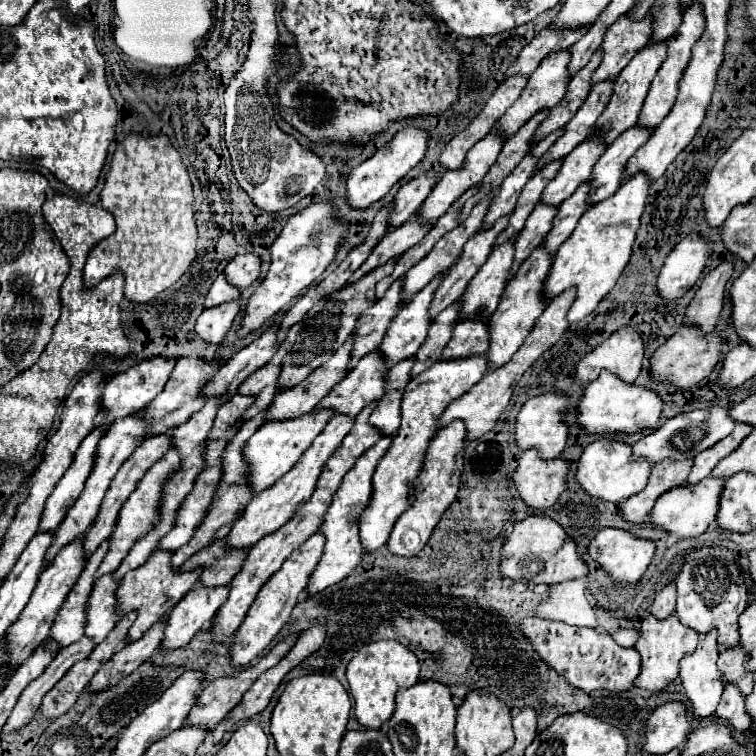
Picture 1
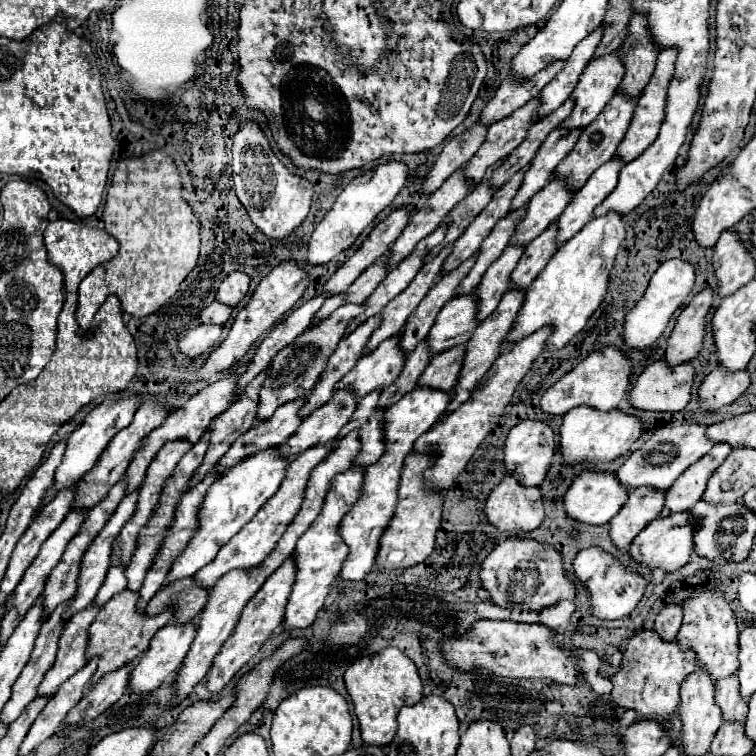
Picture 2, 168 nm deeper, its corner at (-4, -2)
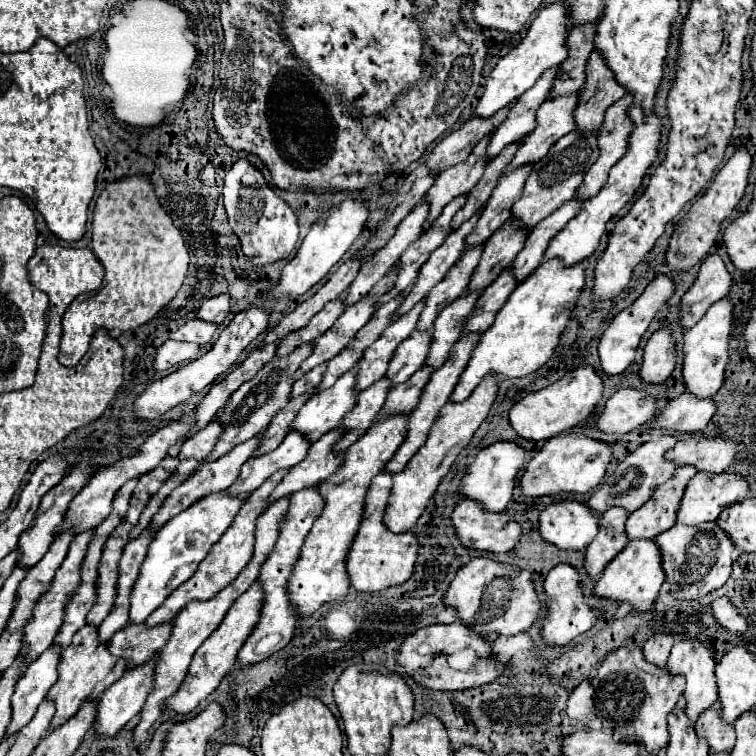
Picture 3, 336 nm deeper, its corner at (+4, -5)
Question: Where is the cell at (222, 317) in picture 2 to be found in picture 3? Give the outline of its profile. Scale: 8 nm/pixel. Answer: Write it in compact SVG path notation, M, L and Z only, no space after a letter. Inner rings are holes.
M192 319L186 325L182 325L180 329L176 329L174 333L170 333L170 339L174 341L188 341L188 343L196 343L196 345L204 345L208 341L212 341L214 333L216 333L216 325L214 323L206 323L206 321L198 321Z

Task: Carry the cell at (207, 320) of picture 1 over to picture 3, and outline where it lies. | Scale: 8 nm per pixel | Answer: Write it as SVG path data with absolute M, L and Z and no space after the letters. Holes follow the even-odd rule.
M164 341L154 357L154 371L162 373L166 369L174 369L174 365L184 365L198 357L198 345L180 343L180 341Z

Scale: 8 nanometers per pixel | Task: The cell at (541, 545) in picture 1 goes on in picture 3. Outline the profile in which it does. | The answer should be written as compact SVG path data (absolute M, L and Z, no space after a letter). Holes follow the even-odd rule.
M476 557L458 569L456 577L442 595L442 603L456 609L462 625L470 625L476 635L482 635L482 639L488 641L518 635L540 617L540 603L532 585L532 575L520 569L514 579L506 579L504 563L484 557Z

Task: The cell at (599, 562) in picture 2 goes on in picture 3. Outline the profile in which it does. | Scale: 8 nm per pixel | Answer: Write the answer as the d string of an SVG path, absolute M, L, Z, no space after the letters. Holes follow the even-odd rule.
M568 563L556 565L544 579L544 591L546 591L546 603L548 603L548 615L544 619L544 625L540 629L542 641L548 647L562 647L568 645L574 637L582 635L584 631L592 629L592 625L604 617L596 609L588 605L588 599L582 595L582 589L578 585L578 573Z

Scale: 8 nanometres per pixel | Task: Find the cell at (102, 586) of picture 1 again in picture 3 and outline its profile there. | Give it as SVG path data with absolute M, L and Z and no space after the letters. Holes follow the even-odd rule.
M52 645L28 667L26 675L16 683L12 695L12 721L6 729L4 739L18 733L32 721L38 705L46 699L46 693L58 679L58 661L60 651Z

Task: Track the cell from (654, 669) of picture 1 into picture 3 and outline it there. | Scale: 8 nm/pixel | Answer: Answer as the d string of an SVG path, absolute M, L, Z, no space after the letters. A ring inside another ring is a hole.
M628 645L620 647L618 651L612 651L604 659L596 677L592 679L592 687L594 687L596 715L606 725L610 725L614 739L626 743L640 743L650 755L668 745L666 717L682 697L682 687L684 687L682 677L672 679L666 669L660 669L644 661L640 647Z

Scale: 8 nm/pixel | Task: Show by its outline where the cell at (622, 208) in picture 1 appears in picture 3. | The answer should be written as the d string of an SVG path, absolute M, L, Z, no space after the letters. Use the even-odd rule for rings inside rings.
M550 259L530 279L524 279L506 299L502 311L498 311L494 323L480 337L474 347L470 361L460 375L456 389L450 395L450 401L464 401L478 387L486 375L496 375L498 379L524 377L538 371L552 355L560 341L560 335L570 321L570 313L576 305L576 297L584 287L584 269L582 263L576 267L564 267L558 259Z

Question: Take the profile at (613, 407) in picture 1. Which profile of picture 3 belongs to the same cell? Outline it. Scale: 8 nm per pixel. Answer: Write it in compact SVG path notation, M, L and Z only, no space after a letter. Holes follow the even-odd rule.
M562 433L544 443L544 447L526 465L520 479L520 491L526 497L570 497L596 489L612 459L608 443L588 439L584 433Z

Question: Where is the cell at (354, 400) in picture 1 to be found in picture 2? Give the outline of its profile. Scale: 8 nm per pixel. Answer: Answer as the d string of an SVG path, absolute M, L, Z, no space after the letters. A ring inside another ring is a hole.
M342 388L338 392L334 392L332 400L326 402L322 408L314 410L310 416L306 416L298 428L298 432L294 432L294 436L290 436L282 446L282 454L284 456L298 456L302 454L306 448L316 446L318 442L324 444L332 444L338 436L338 432L348 424L350 416L354 414L356 408L356 396L352 388Z

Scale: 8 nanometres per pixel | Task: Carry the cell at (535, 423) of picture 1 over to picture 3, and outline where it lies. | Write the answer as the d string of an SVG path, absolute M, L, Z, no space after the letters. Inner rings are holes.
M498 441L498 443L488 445L486 449L482 449L476 455L470 469L462 477L462 485L458 489L458 495L462 499L470 499L470 501L480 503L484 511L490 511L490 513L504 511L510 497L512 497L512 491L514 491L516 473L526 463L524 455L526 455L524 449L520 449L516 443L510 443L510 441Z

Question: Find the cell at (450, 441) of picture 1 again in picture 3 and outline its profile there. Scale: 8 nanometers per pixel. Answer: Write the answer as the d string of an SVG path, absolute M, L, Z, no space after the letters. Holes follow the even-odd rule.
M386 471L378 473L372 483L370 491L366 493L366 507L362 511L362 523L358 535L354 537L354 547L350 547L350 559L346 559L346 571L350 575L350 587L356 591L382 591L400 583L406 583L412 577L414 561L418 555L418 541L412 531L394 535L382 523L382 513L388 503L388 495L392 489L392 475Z

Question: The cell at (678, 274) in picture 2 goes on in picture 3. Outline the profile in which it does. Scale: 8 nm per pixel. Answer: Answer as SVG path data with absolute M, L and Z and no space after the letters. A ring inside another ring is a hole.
M656 275L656 279L646 287L646 291L622 313L614 317L614 321L608 325L608 329L602 333L598 343L598 355L600 355L600 367L606 375L620 375L636 357L636 347L640 343L640 337L652 323L656 311L666 303L666 299L674 293L674 283L668 275Z

